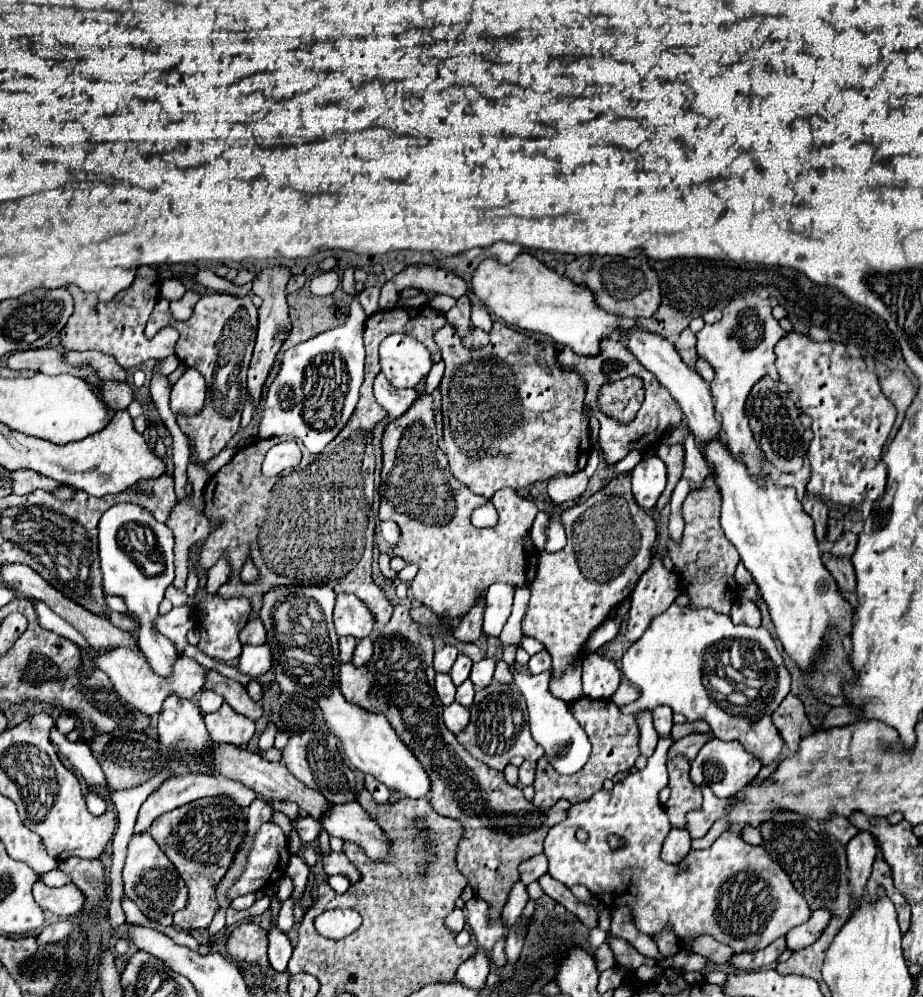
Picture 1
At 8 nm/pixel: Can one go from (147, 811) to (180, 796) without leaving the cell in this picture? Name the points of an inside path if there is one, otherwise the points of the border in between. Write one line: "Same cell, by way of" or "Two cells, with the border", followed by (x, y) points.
Same cell, by way of (166, 801)

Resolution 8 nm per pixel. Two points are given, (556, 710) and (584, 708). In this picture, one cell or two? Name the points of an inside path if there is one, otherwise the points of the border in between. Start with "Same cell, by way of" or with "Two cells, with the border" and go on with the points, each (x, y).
Two cells, with the border (587, 763), (592, 753), (592, 745), (585, 730), (579, 725), (577, 718), (571, 715), (568, 702)

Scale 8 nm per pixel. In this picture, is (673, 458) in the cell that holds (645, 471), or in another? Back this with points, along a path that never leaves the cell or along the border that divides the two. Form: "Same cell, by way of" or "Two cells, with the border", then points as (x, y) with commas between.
Two cells, with the border (654, 452), (667, 466), (667, 486), (659, 497), (656, 508)

